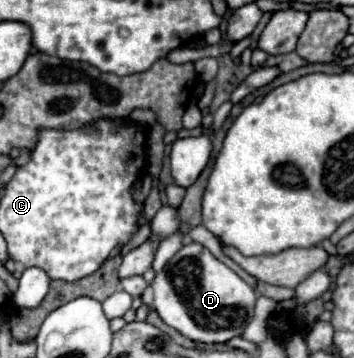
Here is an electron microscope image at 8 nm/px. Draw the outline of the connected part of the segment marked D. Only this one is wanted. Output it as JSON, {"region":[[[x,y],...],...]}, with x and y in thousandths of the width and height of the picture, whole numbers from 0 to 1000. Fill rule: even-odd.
{"region":[[[554,676],[525,682],[492,709],[463,754],[441,765],[429,804],[429,855],[452,888],[548,955],[644,955],[661,939],[684,939],[689,916],[718,888],[723,816],[712,799],[701,799],[667,760],[655,760],[633,732],[605,721],[576,687]]]}

